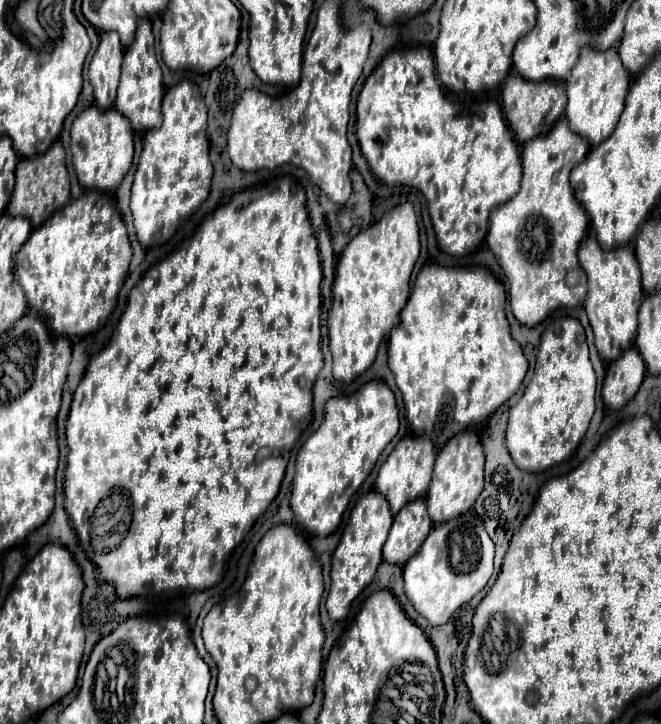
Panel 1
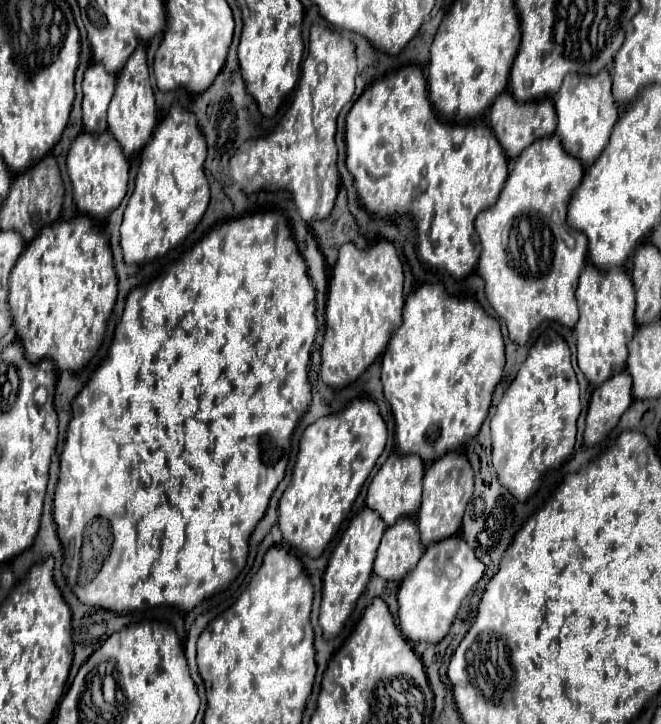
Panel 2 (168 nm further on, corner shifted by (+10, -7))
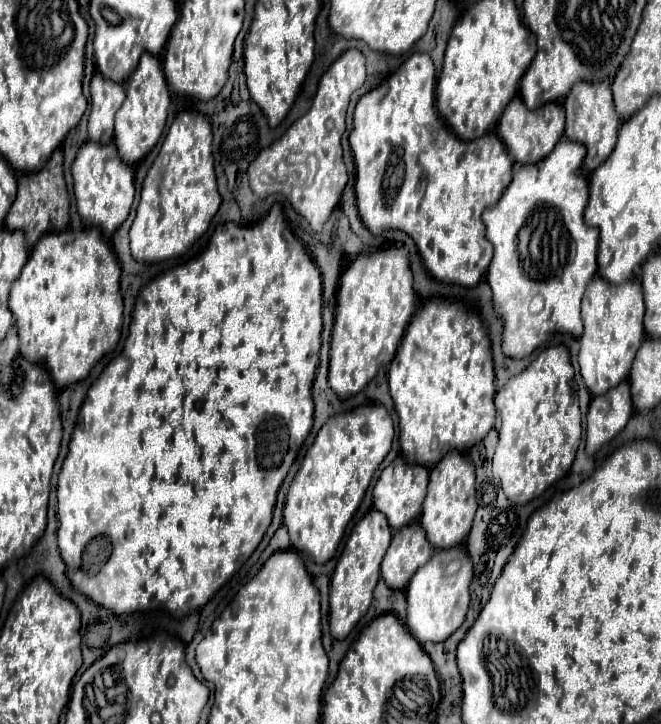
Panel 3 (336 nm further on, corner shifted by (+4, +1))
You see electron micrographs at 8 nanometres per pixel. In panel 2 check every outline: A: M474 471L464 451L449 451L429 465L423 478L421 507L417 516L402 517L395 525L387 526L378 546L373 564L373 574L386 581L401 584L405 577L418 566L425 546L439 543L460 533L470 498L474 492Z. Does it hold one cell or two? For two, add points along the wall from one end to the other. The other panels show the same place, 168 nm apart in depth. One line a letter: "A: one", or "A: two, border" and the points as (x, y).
A: two, border (415, 518), (420, 541), (424, 546)

